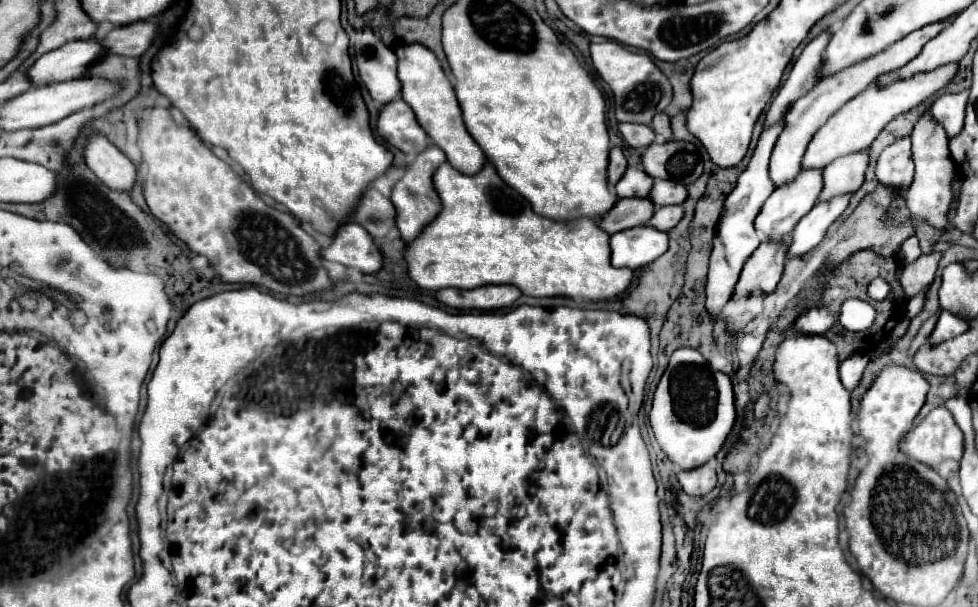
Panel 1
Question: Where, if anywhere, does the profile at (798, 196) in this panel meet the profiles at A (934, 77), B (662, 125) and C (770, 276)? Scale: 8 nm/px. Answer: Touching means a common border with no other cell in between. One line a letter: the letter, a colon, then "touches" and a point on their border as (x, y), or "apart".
A: touches (811, 170)
B: apart
C: touches (775, 243)

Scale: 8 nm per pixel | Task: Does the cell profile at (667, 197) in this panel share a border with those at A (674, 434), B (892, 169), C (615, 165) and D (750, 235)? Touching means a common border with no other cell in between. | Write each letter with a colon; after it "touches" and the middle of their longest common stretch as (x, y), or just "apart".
A: apart
B: apart
C: apart
D: apart

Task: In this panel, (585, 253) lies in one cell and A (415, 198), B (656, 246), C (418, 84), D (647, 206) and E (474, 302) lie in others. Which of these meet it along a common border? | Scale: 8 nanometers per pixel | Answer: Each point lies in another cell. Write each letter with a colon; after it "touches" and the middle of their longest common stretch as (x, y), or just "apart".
A: touches (440, 203)
B: touches (610, 258)
C: touches (464, 172)
D: touches (601, 229)
E: touches (481, 286)

